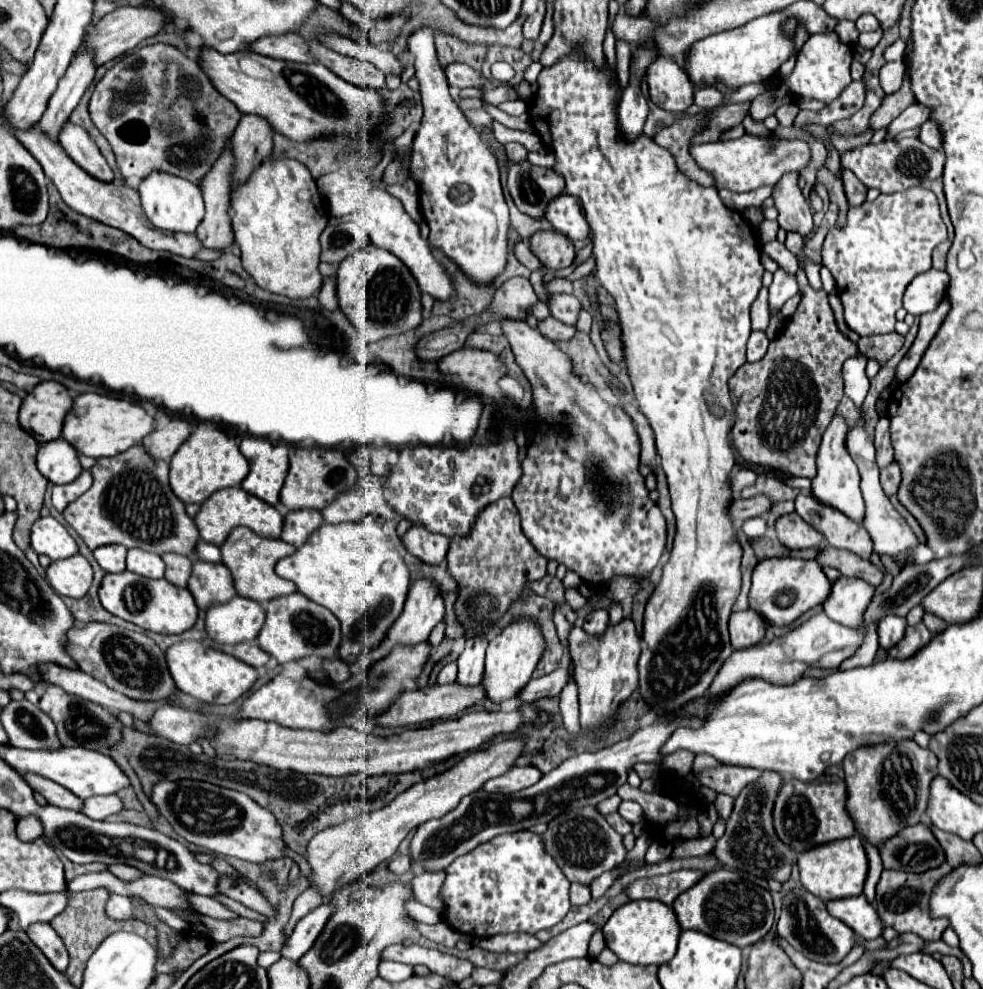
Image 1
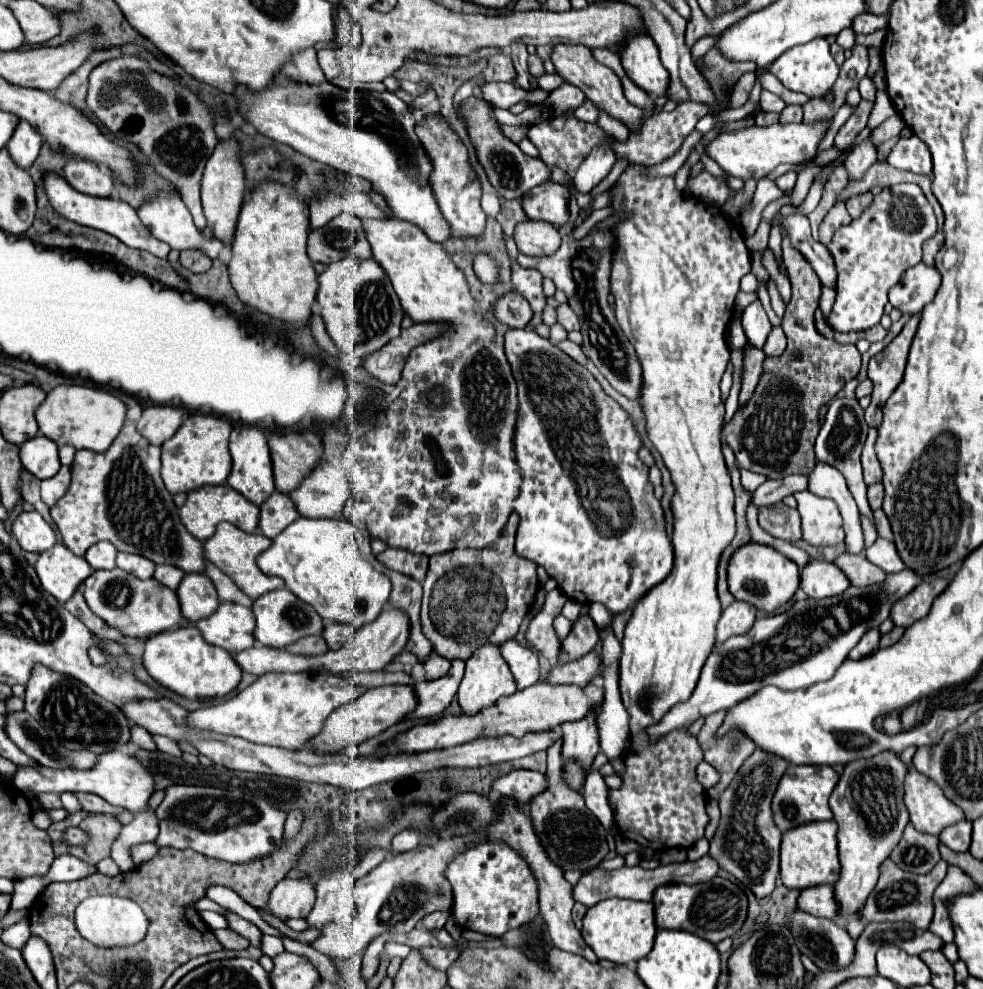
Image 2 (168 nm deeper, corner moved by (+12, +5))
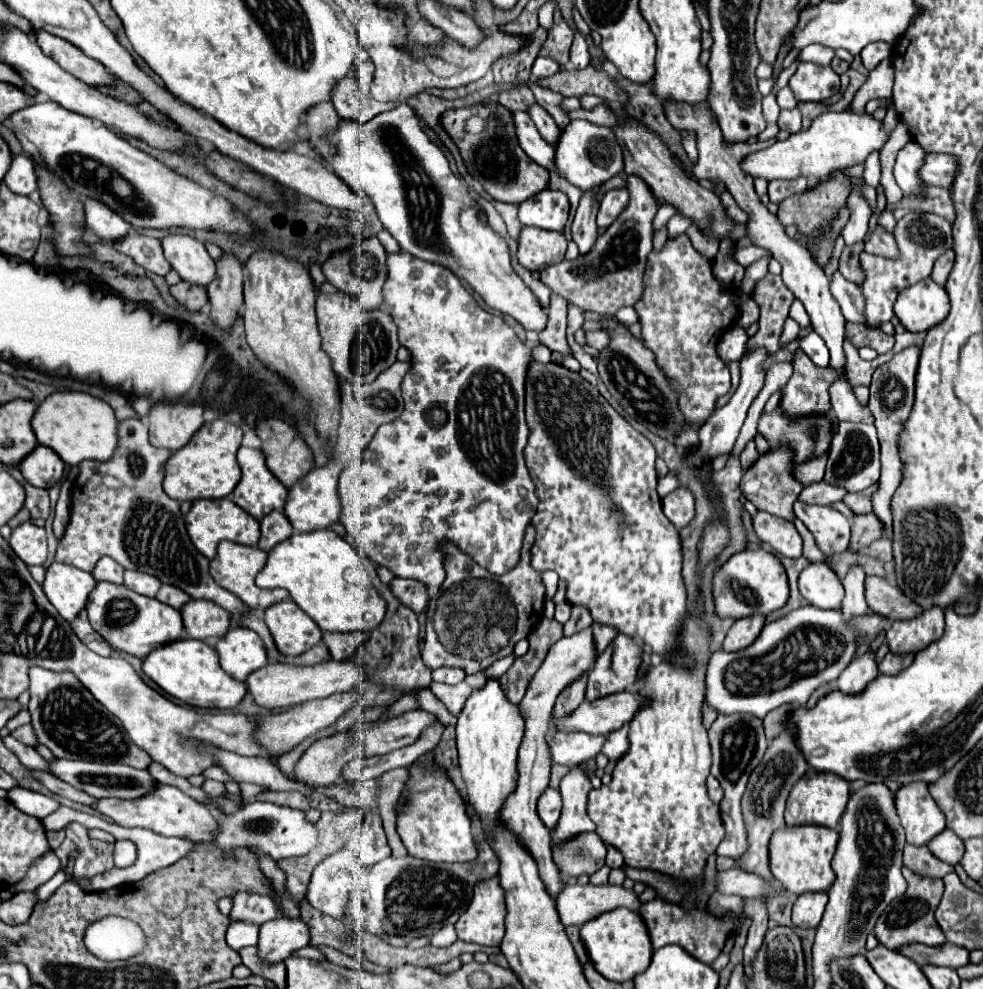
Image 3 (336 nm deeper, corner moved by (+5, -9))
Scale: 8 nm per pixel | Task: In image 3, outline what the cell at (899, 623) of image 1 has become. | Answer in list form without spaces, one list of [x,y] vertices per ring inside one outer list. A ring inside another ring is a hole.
[[[868,650],[868,654],[856,656],[848,668],[840,674],[838,678],[838,688],[846,694],[858,694],[866,688],[870,680],[878,676],[878,662],[876,662],[876,652]]]

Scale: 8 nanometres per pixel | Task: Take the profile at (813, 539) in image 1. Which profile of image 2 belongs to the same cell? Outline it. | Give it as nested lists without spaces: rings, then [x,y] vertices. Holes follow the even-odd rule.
[[[777,502],[771,506],[761,506],[759,508],[759,526],[775,538],[781,538],[787,542],[801,540],[799,512],[785,506],[783,502]]]

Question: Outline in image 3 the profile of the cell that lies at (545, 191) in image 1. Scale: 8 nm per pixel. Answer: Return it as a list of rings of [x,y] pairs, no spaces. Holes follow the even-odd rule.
[[[476,104],[470,108],[462,108],[462,110],[448,110],[442,114],[442,126],[446,128],[450,138],[460,148],[468,172],[484,186],[484,190],[494,200],[506,202],[506,204],[520,204],[526,198],[532,198],[540,190],[548,188],[550,172],[544,170],[540,164],[532,162],[526,156],[526,152],[520,148],[516,134],[514,134],[512,114],[508,108],[504,108],[500,104]],[[474,114],[488,118],[486,130],[482,134],[476,134],[476,136],[464,132],[464,120],[468,116],[474,116]]]

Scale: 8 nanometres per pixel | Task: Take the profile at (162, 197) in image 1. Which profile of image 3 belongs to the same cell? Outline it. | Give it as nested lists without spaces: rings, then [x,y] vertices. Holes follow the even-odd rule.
[[[168,234],[162,238],[162,248],[166,260],[182,276],[182,280],[202,286],[212,282],[216,266],[198,238],[188,234]]]

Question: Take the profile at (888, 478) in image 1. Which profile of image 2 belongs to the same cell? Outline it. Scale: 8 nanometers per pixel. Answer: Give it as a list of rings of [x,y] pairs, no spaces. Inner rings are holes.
[[[881,482],[867,488],[867,500],[869,500],[871,510],[881,508],[881,502],[883,502],[883,488],[881,488]]]

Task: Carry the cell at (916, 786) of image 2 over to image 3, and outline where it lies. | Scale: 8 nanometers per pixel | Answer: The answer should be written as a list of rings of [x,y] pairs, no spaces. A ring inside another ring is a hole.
[[[926,782],[904,784],[896,792],[896,810],[910,844],[926,846],[946,828],[946,818],[930,796]]]

